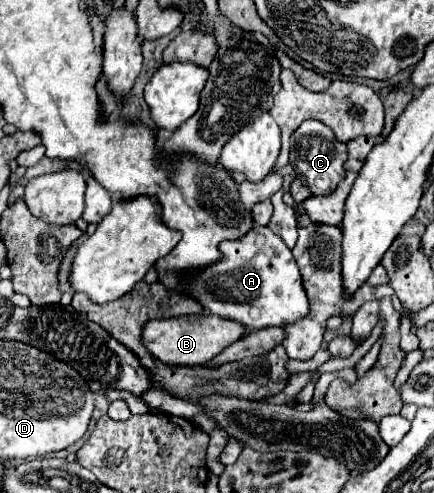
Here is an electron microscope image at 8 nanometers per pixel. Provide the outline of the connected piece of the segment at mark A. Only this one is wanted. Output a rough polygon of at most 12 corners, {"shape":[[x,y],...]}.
{"shape":[[267,226],[219,244],[183,280],[201,306],[251,330],[293,324],[309,300]]}

